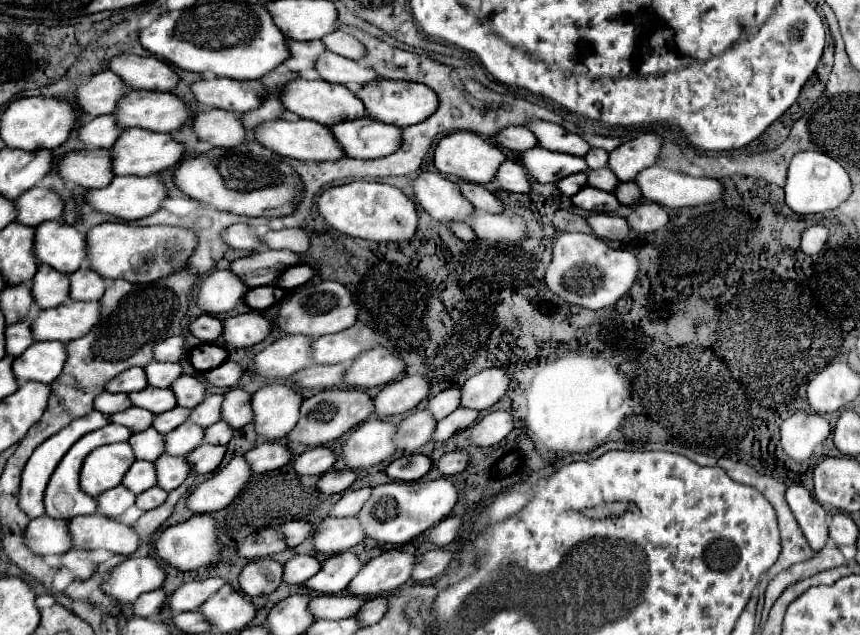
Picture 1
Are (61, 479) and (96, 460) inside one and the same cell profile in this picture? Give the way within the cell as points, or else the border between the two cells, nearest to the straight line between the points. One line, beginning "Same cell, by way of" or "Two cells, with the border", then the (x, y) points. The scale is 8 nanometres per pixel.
Two cells, with the border (96, 498), (91, 497), (91, 495), (81, 489), (80, 472), (87, 455), (103, 445), (128, 442)

